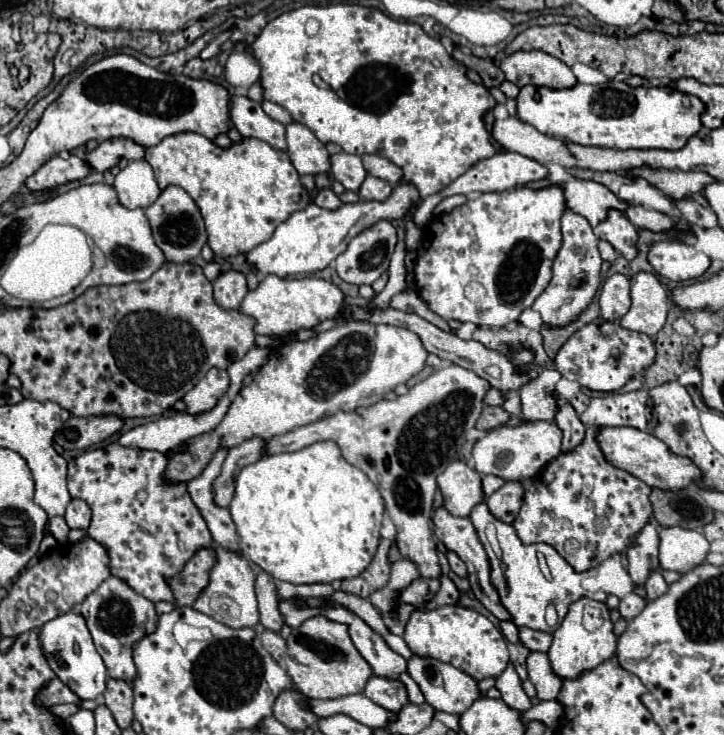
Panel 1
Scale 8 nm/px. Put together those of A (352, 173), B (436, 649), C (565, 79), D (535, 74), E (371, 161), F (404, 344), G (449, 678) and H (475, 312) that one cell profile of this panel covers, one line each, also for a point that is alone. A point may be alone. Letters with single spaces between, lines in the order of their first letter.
A
B
C D
E
F
G
H

